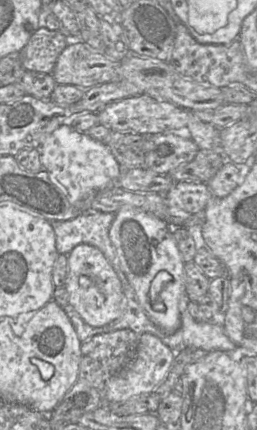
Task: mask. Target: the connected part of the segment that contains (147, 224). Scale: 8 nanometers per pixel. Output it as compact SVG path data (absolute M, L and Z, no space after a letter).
M120 209L109 229L109 237L116 249L120 265L134 289L139 304L150 319L164 332L175 332L181 326L179 303L186 294L185 262L173 236L173 229L154 215L136 209Z

